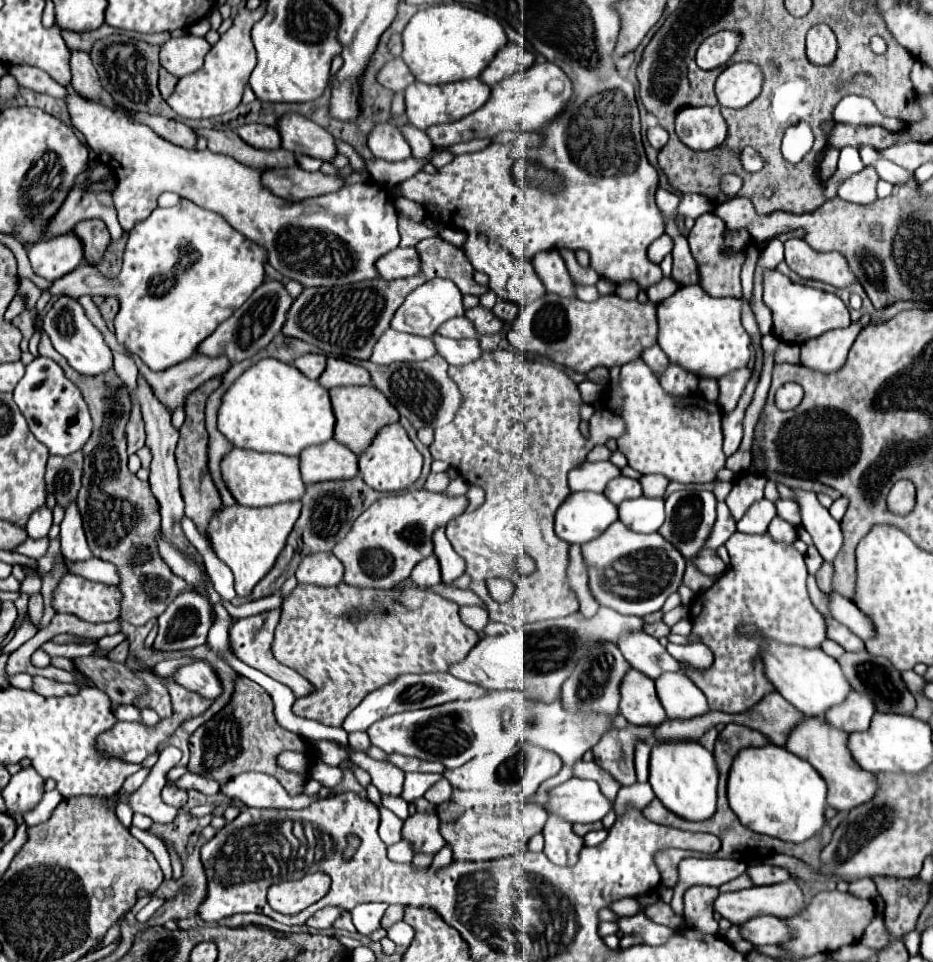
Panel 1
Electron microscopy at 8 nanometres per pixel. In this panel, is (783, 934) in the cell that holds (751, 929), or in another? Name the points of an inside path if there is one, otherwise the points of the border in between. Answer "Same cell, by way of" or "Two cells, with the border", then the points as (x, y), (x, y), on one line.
Same cell, by way of (767, 927)

